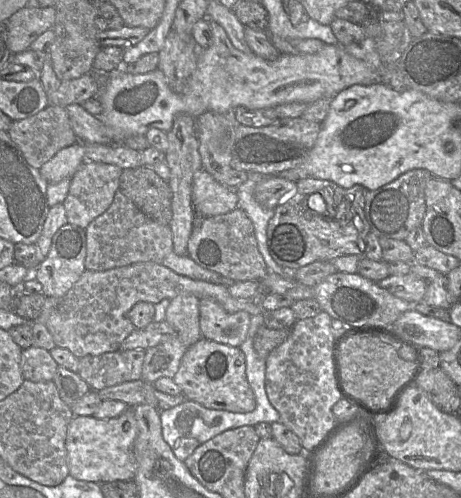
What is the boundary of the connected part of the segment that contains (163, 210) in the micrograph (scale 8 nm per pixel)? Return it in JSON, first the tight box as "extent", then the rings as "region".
{"extent":[119,166,172,226],"region":[[[140,166],[122,171],[119,191],[131,200],[146,216],[155,222],[170,226],[172,191],[151,167]]]}

